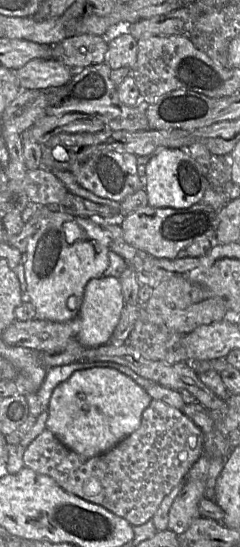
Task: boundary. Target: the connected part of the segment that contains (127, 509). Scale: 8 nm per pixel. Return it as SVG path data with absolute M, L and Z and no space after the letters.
M153 399L144 410L138 429L102 454L94 457L80 455L46 428L26 447L23 461L26 467L53 478L66 491L101 505L136 526L150 521L164 497L184 479L203 454L203 441L202 430L180 409Z

